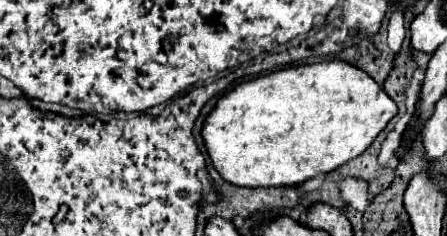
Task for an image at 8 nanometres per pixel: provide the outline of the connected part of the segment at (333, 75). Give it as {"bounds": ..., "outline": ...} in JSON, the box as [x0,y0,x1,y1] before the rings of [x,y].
{"bounds":[202,59,398,187],"outline":[[[332,59],[332,61],[320,61],[320,63],[312,63],[312,65],[286,66],[275,71],[262,73],[254,79],[242,81],[240,85],[236,85],[236,89],[228,91],[226,95],[222,95],[214,109],[208,113],[204,125],[202,125],[202,139],[206,145],[206,151],[212,159],[214,169],[220,173],[220,177],[232,185],[240,185],[240,187],[290,187],[290,185],[302,185],[308,179],[314,179],[322,173],[330,173],[334,169],[338,169],[340,165],[352,161],[354,157],[362,155],[370,143],[378,137],[380,131],[384,131],[384,127],[388,125],[388,121],[398,113],[396,103],[386,95],[386,91],[382,89],[382,85],[378,85],[372,77],[368,77],[368,73],[364,73],[360,67],[346,63],[342,59]]]}

